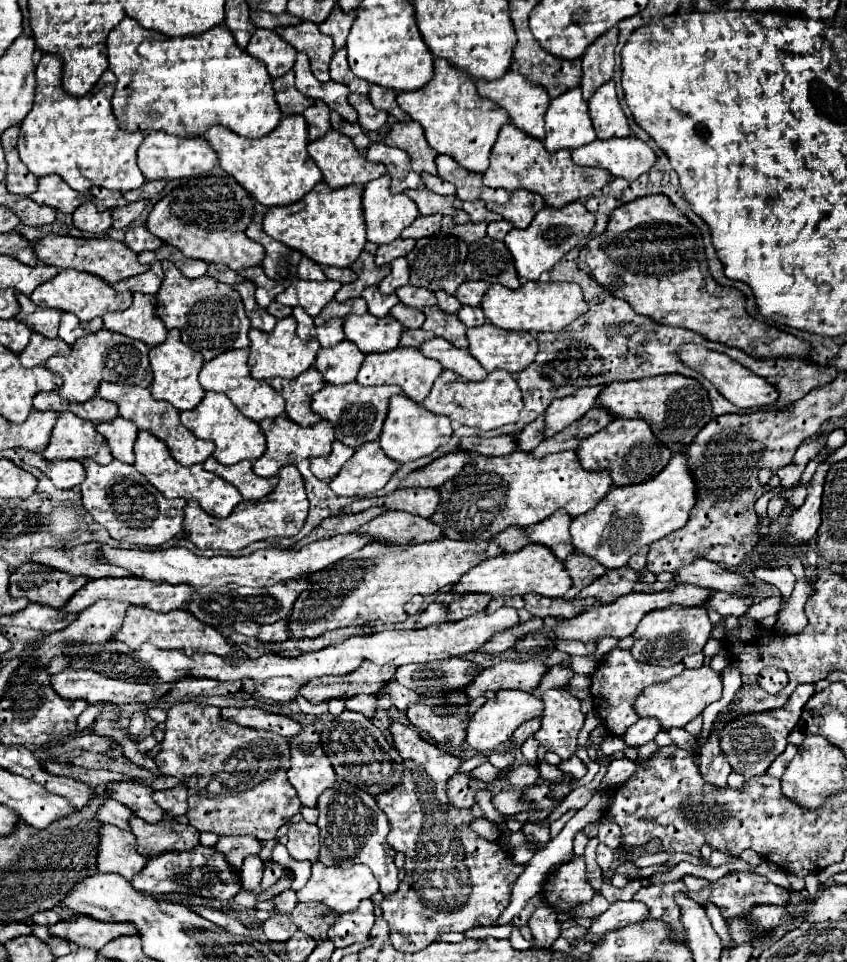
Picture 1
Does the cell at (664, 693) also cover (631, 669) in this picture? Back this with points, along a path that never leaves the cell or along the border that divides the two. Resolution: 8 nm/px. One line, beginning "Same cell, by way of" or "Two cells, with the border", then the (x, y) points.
Two cells, with the border (640, 717), (634, 707), (637, 696), (647, 686), (668, 683), (671, 678), (680, 676), (686, 668)

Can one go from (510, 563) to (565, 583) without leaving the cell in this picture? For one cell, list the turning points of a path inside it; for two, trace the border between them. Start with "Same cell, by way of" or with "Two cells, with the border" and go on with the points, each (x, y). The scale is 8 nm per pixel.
Same cell, by way of (548, 572)

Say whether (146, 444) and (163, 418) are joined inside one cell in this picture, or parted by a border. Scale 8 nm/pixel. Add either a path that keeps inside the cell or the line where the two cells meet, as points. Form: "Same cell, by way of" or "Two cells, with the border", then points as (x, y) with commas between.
Two cells, with the border (140, 431), (151, 432), (153, 436), (162, 440), (167, 445), (167, 448), (169, 448), (171, 456), (179, 464), (192, 466), (193, 464), (203, 463)

